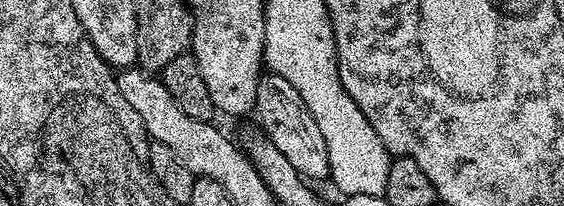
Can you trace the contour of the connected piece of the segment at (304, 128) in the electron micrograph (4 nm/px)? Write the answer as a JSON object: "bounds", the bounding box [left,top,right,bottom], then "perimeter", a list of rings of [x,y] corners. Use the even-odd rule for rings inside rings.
{"bounds":[254,72,330,179],"perimeter":[[[270,72],[259,75],[257,84],[257,100],[255,101],[254,117],[259,117],[262,133],[266,134],[273,144],[289,159],[289,164],[297,168],[297,172],[302,174],[304,179],[324,178],[330,175],[329,152],[325,148],[325,136],[321,136],[321,128],[317,128],[317,120],[309,112],[305,100],[285,80],[285,76],[277,76]]]}

